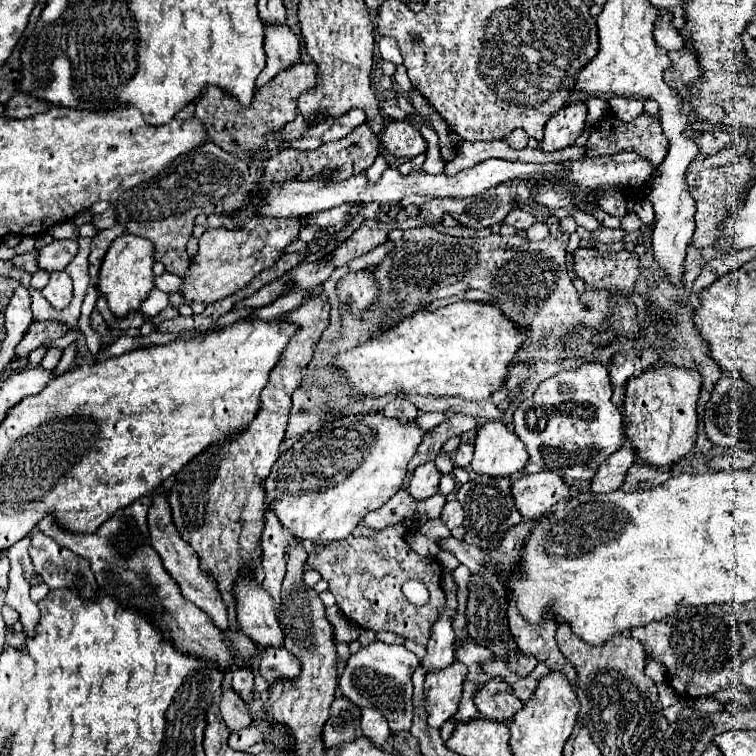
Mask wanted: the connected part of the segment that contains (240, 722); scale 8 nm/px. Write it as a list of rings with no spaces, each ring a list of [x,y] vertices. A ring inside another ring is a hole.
[[[226,688],[222,692],[220,714],[222,714],[230,732],[238,732],[238,730],[248,728],[252,724],[252,718],[250,718],[250,712],[248,712],[246,704],[242,702],[242,698],[232,688]]]

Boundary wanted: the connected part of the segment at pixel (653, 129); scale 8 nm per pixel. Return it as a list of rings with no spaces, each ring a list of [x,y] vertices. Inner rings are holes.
[[[608,114],[598,124],[594,124],[590,130],[592,130],[592,134],[586,144],[588,156],[606,156],[606,154],[614,154],[614,152],[632,150],[632,152],[638,152],[640,156],[648,158],[654,164],[654,168],[658,168],[666,156],[666,136],[660,128],[660,122],[646,116],[646,114],[638,116],[632,122],[622,122],[614,114]]]

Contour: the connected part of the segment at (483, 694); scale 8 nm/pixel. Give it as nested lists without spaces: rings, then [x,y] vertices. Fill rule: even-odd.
[[[492,678],[476,696],[474,704],[480,712],[480,718],[494,722],[508,722],[518,710],[524,708],[520,700],[514,698],[508,684],[500,678]]]

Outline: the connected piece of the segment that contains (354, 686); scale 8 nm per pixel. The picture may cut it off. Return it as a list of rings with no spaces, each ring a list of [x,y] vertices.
[[[374,642],[368,648],[360,648],[360,652],[350,656],[340,676],[340,690],[356,706],[378,710],[388,720],[390,732],[398,734],[402,730],[410,730],[412,724],[412,700],[402,700],[402,688],[406,688],[404,692],[410,692],[410,680],[416,668],[416,654],[412,654],[404,646],[388,646],[382,642]]]

